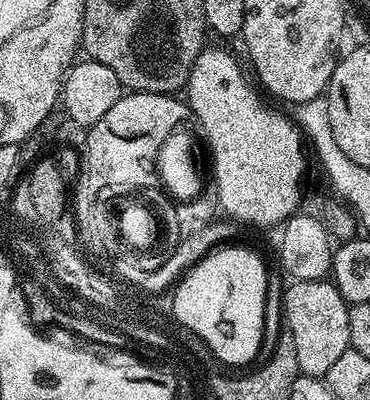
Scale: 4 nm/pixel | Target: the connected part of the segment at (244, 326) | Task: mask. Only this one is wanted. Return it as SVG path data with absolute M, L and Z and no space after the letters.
M225 244L212 250L192 266L175 286L176 293L171 294L173 307L180 312L180 317L188 320L188 325L194 326L194 332L201 334L212 344L212 349L220 352L220 357L242 359L252 357L254 343L263 341L264 304L267 301L267 285L270 269L264 266L264 261L252 249L243 249L240 245Z

